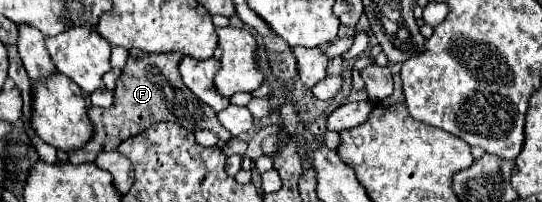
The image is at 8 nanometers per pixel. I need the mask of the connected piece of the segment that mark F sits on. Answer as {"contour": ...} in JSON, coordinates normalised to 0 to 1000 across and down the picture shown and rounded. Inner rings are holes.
{"contour":[[[238,252],[234,322],[216,391],[212,431],[212,520],[205,540],[168,540],[164,589],[175,609],[175,668],[172,688],[135,757],[127,757],[127,797],[135,817],[149,807],[172,807],[183,748],[205,748],[216,738],[220,708],[231,688],[242,688],[264,649],[271,649],[279,619],[293,599],[319,599],[341,629],[345,649],[367,649],[382,639],[393,649],[408,698],[423,698],[426,668],[408,629],[400,559],[382,530],[375,500],[367,500],[334,401],[330,371],[330,312],[334,312],[330,252],[323,262],[301,262],[301,272],[271,272],[264,252]]]}

